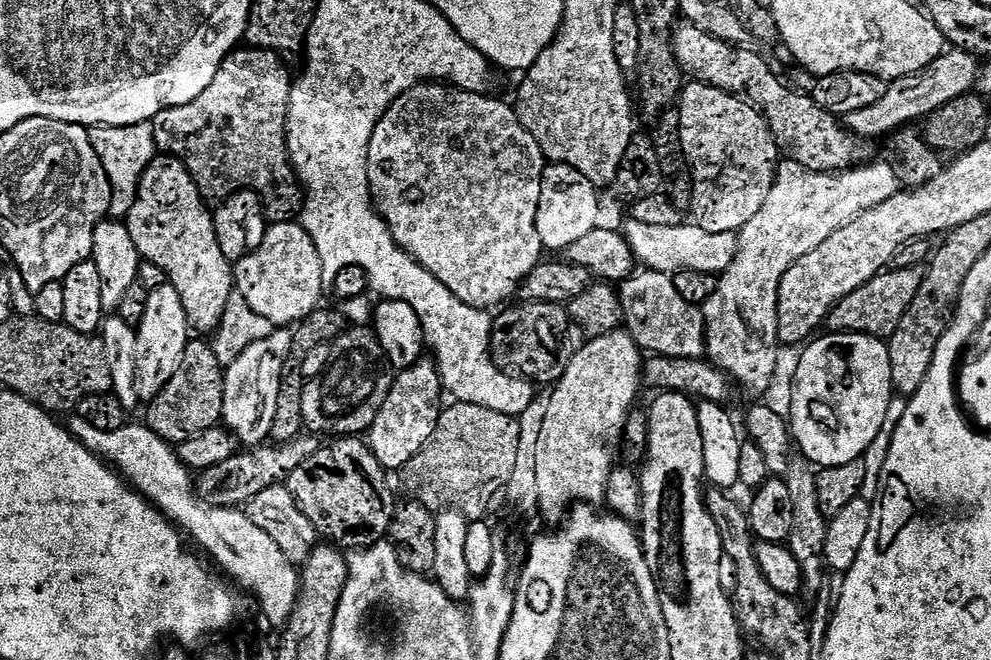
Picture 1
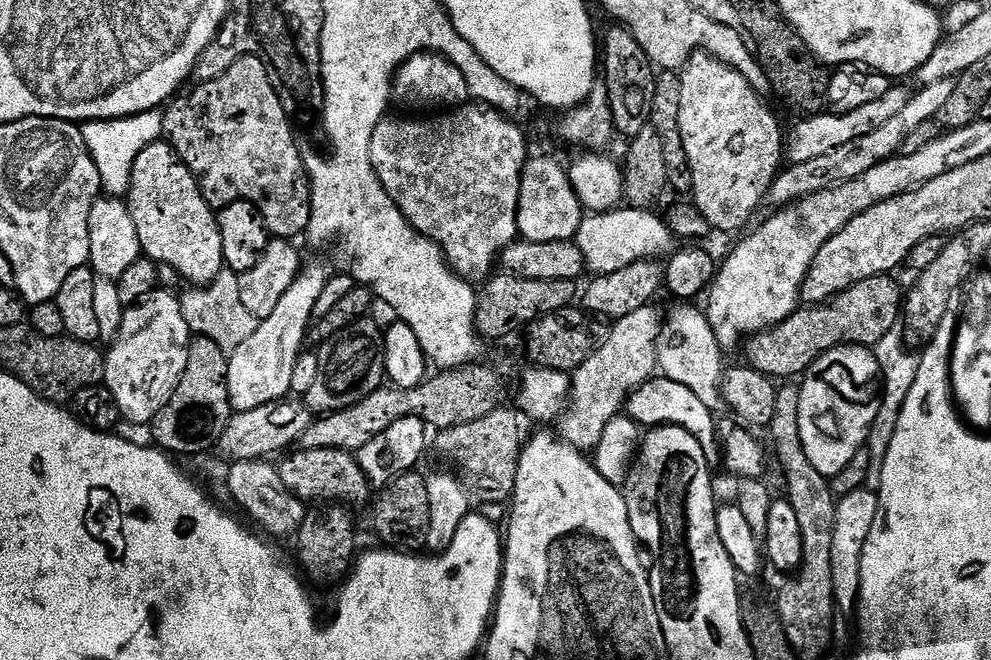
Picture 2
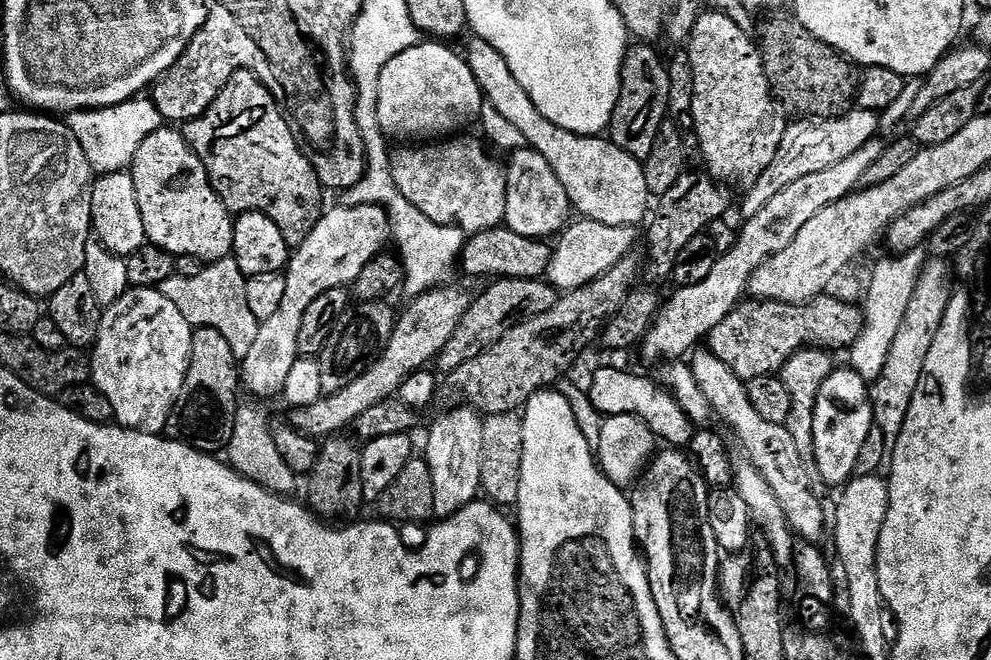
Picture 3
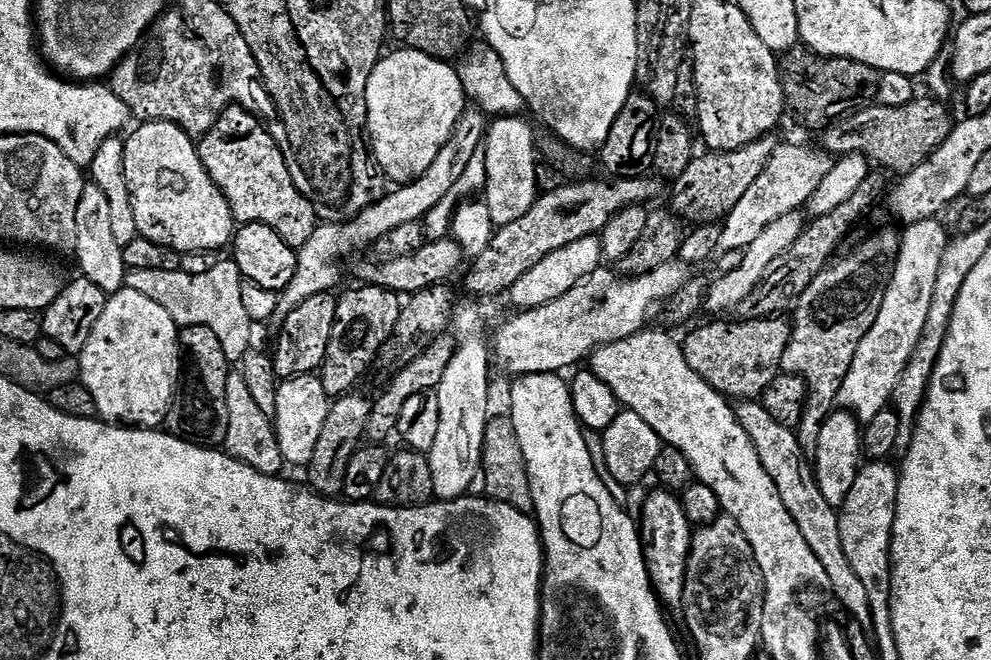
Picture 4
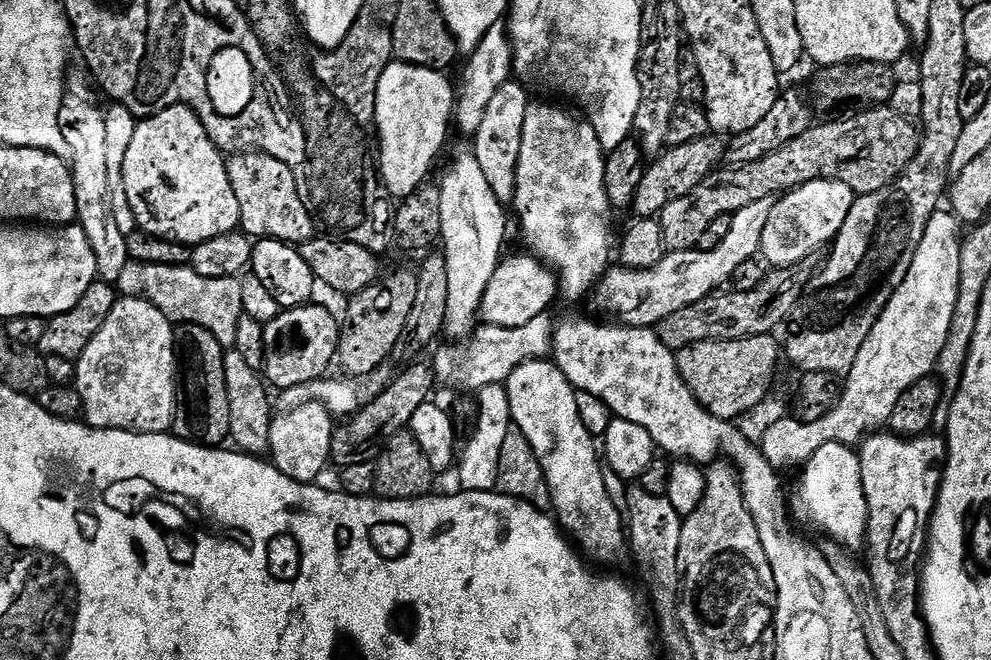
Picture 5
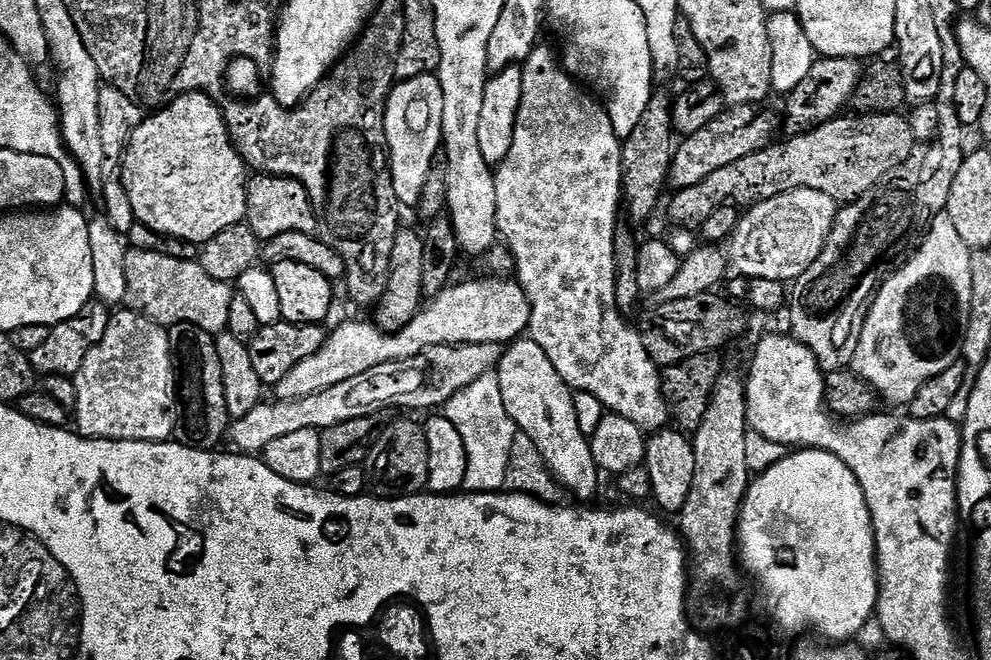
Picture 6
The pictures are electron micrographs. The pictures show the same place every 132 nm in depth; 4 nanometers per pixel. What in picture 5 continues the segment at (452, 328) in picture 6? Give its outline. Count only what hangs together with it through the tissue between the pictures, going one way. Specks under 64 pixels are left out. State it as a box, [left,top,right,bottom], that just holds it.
[478,254,559,328]

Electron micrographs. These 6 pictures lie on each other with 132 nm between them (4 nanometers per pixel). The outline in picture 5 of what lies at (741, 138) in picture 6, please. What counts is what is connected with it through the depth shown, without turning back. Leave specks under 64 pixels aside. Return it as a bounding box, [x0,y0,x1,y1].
[635,134,725,218]

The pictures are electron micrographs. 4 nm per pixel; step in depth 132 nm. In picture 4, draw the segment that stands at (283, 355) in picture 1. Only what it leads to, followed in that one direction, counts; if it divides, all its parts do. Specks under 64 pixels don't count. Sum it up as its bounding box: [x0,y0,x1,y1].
[276,107,489,318]

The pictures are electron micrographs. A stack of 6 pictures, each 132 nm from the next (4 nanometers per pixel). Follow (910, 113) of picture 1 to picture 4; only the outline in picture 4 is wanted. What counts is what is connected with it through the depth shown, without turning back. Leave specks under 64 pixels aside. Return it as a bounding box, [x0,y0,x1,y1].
[720,143,833,252]

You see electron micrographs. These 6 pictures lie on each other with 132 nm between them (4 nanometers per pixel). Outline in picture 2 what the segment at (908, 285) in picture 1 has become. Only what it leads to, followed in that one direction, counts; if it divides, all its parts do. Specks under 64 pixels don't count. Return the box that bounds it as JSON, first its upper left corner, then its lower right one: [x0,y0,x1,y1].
[747,274,902,378]

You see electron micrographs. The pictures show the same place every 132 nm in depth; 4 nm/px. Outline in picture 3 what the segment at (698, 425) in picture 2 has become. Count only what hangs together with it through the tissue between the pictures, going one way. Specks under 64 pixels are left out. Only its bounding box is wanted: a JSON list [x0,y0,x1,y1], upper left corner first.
[586,366,695,447]

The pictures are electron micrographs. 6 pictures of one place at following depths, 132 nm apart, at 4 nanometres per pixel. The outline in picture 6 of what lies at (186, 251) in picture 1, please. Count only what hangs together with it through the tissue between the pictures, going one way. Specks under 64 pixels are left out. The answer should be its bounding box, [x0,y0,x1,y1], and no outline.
[122,92,250,245]

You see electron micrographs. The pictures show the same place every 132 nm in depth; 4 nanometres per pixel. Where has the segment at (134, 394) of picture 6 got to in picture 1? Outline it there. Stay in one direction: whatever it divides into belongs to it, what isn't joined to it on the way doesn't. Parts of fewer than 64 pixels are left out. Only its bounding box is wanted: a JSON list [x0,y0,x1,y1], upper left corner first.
[136,283,190,402]

